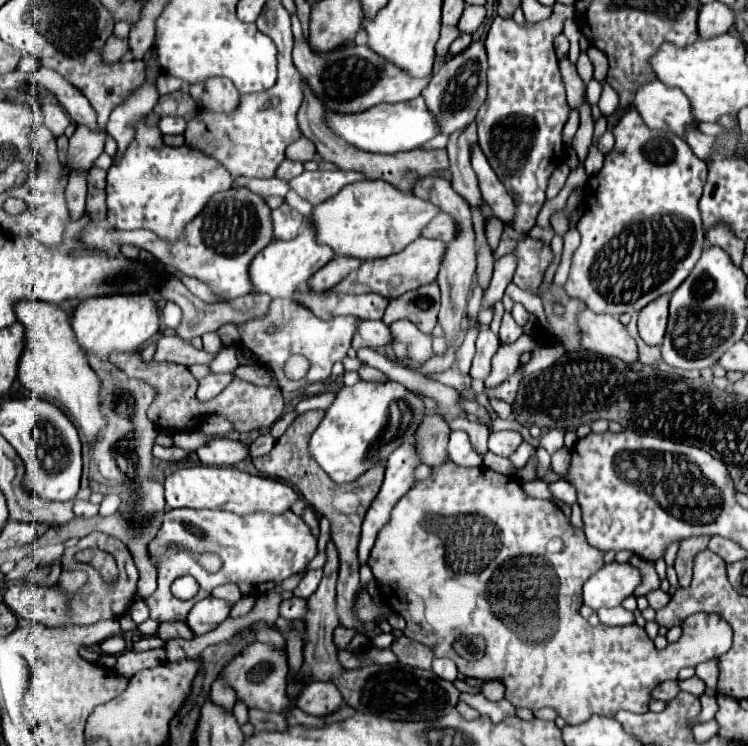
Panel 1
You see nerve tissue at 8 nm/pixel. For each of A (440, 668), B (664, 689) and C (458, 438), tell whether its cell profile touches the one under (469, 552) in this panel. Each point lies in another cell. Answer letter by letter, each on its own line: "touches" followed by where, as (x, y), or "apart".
A: touches (450, 659)
B: touches (658, 684)
C: touches (463, 465)

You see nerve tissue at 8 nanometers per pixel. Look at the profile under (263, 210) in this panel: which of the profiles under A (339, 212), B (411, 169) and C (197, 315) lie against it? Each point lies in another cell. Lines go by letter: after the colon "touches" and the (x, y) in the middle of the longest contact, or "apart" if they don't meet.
A: apart
B: apart
C: touches (235, 297)

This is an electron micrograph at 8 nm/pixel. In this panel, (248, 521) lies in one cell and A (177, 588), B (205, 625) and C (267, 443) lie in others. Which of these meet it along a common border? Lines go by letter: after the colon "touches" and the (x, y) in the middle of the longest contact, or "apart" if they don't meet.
A: touches (180, 577)
B: touches (194, 605)
C: apart

